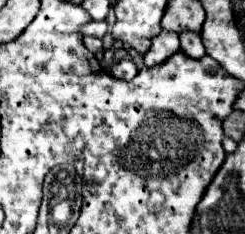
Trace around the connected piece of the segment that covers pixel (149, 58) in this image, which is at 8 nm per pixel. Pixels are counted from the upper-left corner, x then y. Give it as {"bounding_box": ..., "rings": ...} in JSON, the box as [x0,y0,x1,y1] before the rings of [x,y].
{"bounding_box":[143,30,179,68],"rings":[[[165,30],[159,34],[159,38],[153,38],[153,46],[143,56],[143,62],[147,68],[153,68],[157,64],[167,62],[173,54],[179,50],[179,36],[177,34],[165,34]]]}

